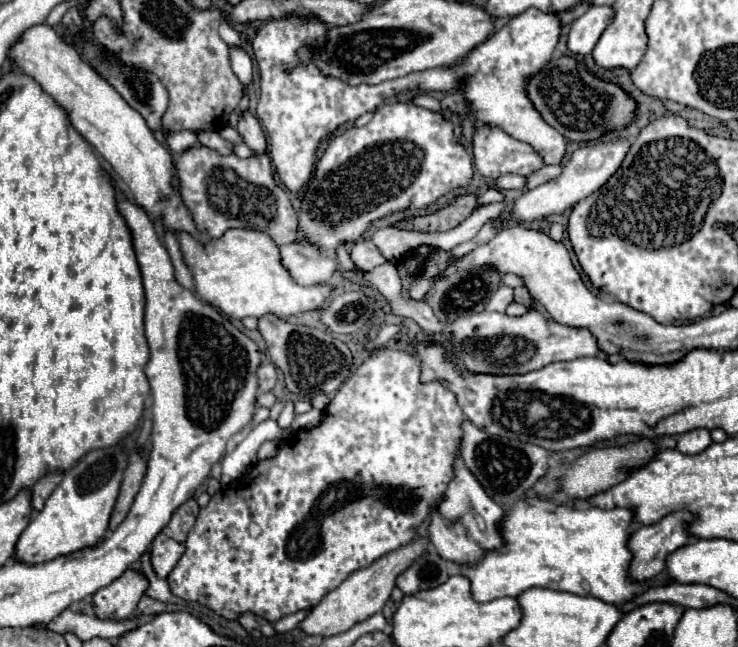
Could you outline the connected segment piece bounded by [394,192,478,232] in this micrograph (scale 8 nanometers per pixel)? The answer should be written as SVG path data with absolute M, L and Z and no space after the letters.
M468 192L462 196L456 196L454 202L450 202L448 206L428 214L428 216L416 216L416 218L406 218L396 222L396 228L402 230L418 230L418 232L438 232L438 230L450 230L456 228L458 224L462 224L472 210L478 206L478 194L476 192Z

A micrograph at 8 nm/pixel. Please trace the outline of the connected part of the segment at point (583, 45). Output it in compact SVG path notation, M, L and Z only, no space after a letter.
M590 6L586 14L574 20L568 34L568 48L574 54L590 54L600 40L602 32L614 20L612 6Z

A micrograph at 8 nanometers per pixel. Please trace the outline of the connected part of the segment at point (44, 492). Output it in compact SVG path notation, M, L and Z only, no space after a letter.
M46 474L44 478L40 478L34 488L32 488L32 508L34 510L42 510L44 506L44 500L52 494L52 490L58 486L58 482L62 480L62 474Z

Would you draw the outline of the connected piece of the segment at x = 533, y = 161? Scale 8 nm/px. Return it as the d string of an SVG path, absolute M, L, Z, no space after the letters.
M482 124L482 126L474 128L472 150L474 150L474 164L476 164L478 172L482 176L490 178L490 180L496 180L496 178L506 176L506 174L528 176L528 174L532 174L532 172L536 172L536 170L540 170L544 166L542 156L530 144L512 138L502 128L490 126L490 124Z

